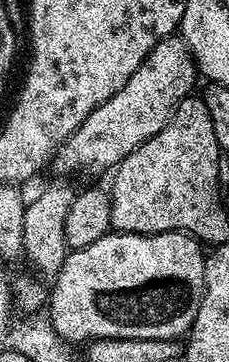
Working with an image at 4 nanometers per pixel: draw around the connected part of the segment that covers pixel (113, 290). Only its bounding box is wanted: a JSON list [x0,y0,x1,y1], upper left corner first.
[48,230,205,346]

